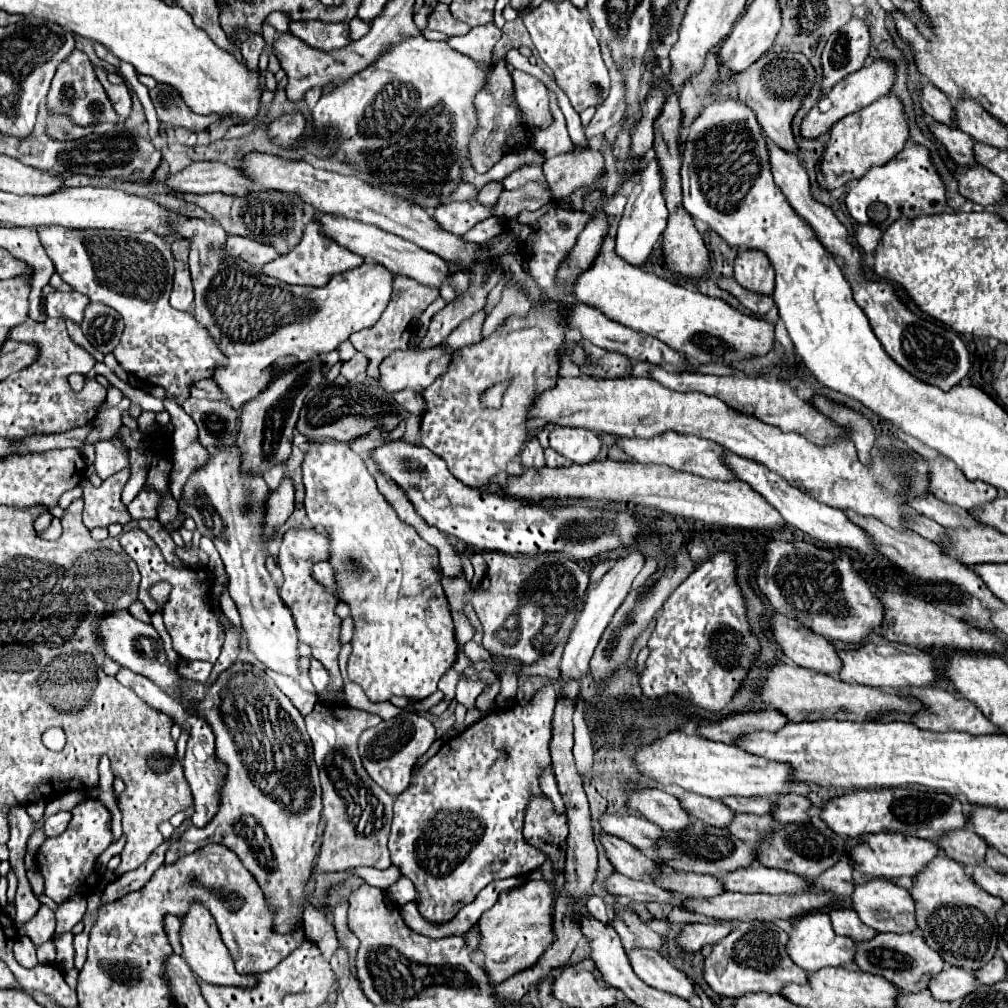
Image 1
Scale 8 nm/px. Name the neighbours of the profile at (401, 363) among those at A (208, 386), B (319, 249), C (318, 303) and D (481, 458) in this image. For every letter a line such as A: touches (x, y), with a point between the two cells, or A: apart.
A: apart
B: apart
C: apart
D: touches (442, 374)

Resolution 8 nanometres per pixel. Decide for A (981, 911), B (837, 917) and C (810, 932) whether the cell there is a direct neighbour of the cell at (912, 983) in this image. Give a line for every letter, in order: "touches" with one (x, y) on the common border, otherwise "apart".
A: touches (931, 947)
B: touches (867, 939)
C: touches (854, 952)

